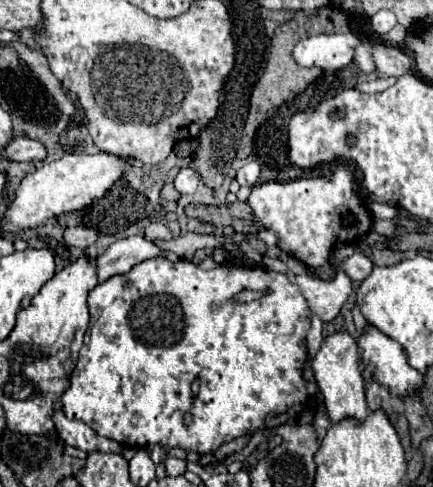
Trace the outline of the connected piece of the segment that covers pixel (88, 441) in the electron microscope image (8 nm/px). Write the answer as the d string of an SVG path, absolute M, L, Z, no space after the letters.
M56 411L52 419L54 419L55 428L60 433L60 437L72 447L78 447L78 449L82 449L86 453L94 453L94 451L100 451L100 453L122 453L124 451L124 447L120 443L96 435L86 423L72 421L60 411Z

